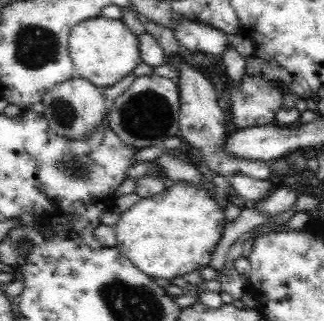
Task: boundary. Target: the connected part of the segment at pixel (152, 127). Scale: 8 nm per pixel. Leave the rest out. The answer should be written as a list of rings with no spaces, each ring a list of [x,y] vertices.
[[[155,73],[135,78],[132,84],[112,102],[107,110],[108,129],[116,134],[124,145],[134,149],[146,148],[148,146],[163,147],[163,143],[170,137],[179,136],[179,94],[172,79],[160,77]]]

